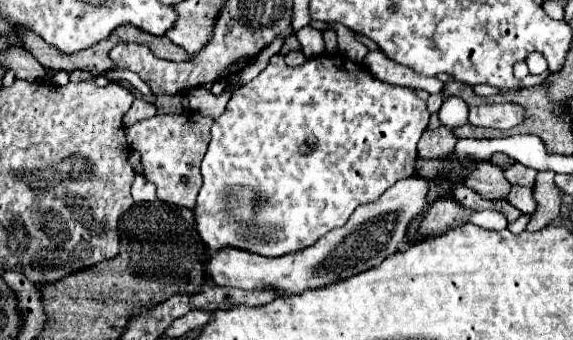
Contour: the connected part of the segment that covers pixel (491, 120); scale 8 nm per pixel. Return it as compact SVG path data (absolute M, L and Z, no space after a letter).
M505 102L505 104L487 104L487 106L471 106L469 108L469 122L473 126L483 128L513 128L519 122L523 122L525 112L521 104Z

